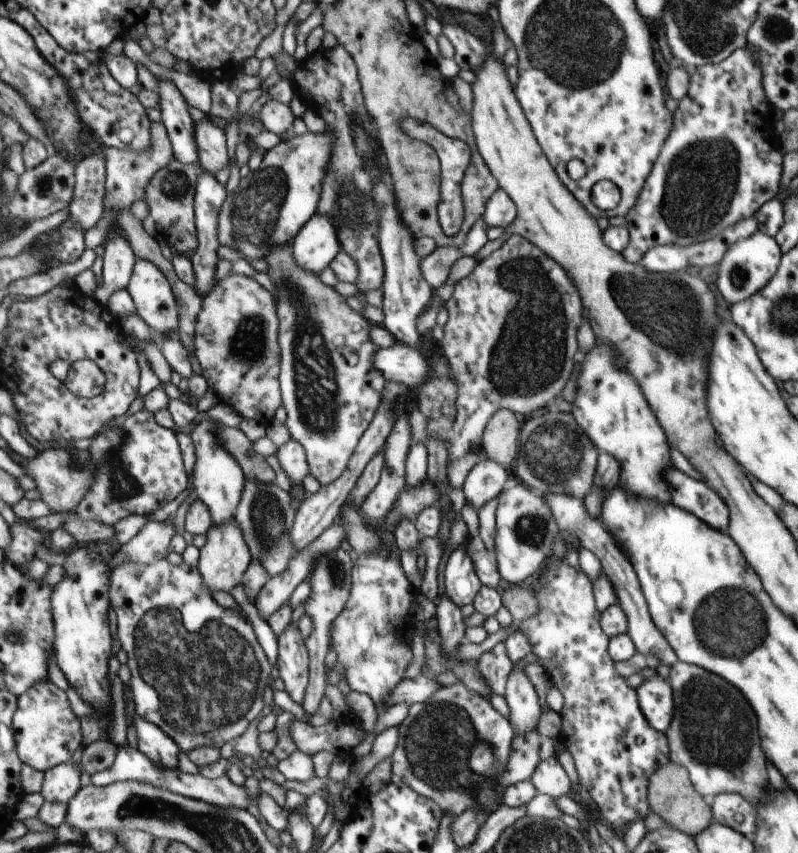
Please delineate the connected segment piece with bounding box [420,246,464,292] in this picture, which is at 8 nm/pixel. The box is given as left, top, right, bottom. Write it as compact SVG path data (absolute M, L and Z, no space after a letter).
M440 246L420 262L422 278L430 284L433 292L443 286L451 273L451 267L464 256L458 246Z

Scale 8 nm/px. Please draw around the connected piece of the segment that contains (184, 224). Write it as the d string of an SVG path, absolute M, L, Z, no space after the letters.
M175 159L149 183L145 202L149 205L150 214L145 220L145 228L160 244L170 246L175 254L192 255L200 248L195 199L199 179L204 171L206 168L202 168L202 164L186 165Z

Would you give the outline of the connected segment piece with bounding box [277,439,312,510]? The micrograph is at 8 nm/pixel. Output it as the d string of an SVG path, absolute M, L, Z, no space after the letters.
M293 439L285 446L282 446L282 449L280 449L277 454L281 467L284 469L286 474L288 474L290 480L292 480L291 486L293 487L295 484L298 484L304 490L303 500L295 497L292 500L292 502L294 502L294 508L296 508L296 510L300 510L308 495L303 484L304 478L310 474L312 475L306 448L304 448L300 442Z

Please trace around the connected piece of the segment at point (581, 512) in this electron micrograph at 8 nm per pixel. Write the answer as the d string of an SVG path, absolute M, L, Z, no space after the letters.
M548 492L544 498L548 502L550 510L552 510L552 518L556 520L559 532L570 532L570 534L574 534L580 540L580 546L590 550L598 558L598 561L602 562L604 573L608 576L608 580L612 582L614 590L616 590L618 604L627 614L627 634L632 638L637 653L654 654L660 660L661 664L666 664L666 666L674 665L677 662L676 654L666 641L666 638L654 625L650 617L648 604L640 589L636 572L634 572L634 568L632 568L629 559L616 546L614 538L606 532L606 528L602 528L602 524L598 520L594 520L588 514L588 510L584 508L583 500L572 498L572 496L566 494L552 494L552 492Z

